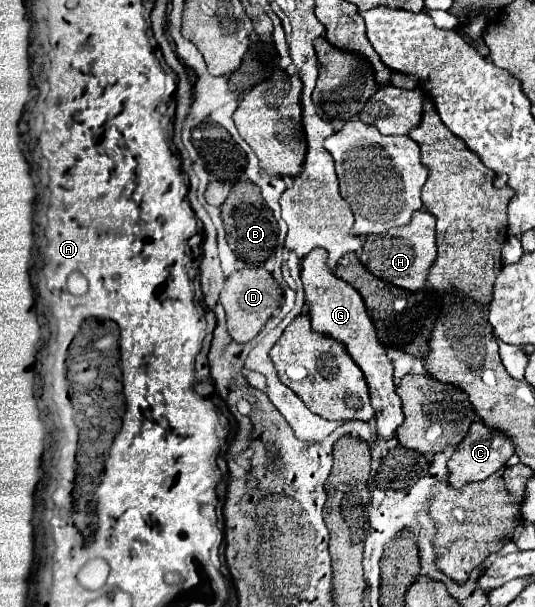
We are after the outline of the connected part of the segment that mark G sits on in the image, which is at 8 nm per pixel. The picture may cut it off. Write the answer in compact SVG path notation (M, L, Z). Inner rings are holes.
M316 248L312 250L304 260L300 268L300 278L304 284L304 300L308 306L308 316L314 332L326 334L346 346L346 352L352 356L352 360L360 366L364 372L368 390L370 390L370 404L376 410L376 428L380 438L394 438L396 428L402 424L404 414L402 414L402 404L398 394L394 392L394 382L392 382L392 360L388 358L384 346L376 338L376 330L372 326L372 320L366 312L364 300L354 292L350 284L344 280L336 278L332 270L326 266L326 250ZM372 332L374 332L374 342L372 342Z

